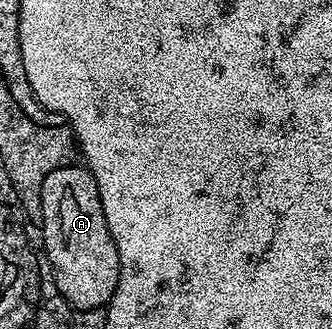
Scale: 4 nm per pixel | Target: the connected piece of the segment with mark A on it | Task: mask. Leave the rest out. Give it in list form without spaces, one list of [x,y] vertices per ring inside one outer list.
[[[81,164],[65,165],[48,179],[44,179],[42,188],[42,246],[50,260],[50,267],[54,271],[56,287],[66,298],[66,301],[75,311],[88,309],[102,309],[109,302],[111,295],[118,286],[120,275],[120,259],[116,251],[116,243],[108,231],[108,223],[104,219],[104,207],[100,203],[100,191],[96,187],[96,179],[89,169]]]

